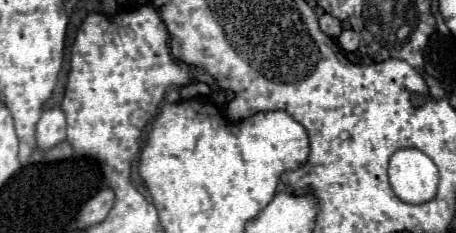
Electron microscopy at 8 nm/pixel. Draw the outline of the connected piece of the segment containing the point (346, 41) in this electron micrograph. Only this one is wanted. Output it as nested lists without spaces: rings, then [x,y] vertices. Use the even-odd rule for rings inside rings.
[[[344,30],[340,36],[338,36],[338,44],[346,50],[346,52],[354,52],[358,48],[358,42],[360,42],[360,36],[354,32],[354,30]]]

